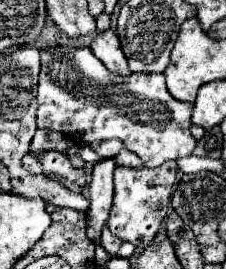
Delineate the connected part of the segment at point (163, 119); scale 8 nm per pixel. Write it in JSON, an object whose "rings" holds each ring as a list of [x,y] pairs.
{"rings":[[[55,47],[41,51],[41,73],[37,91],[37,127],[59,131],[73,141],[91,143],[103,139],[121,139],[125,147],[137,153],[145,167],[157,167],[169,159],[181,159],[193,153],[197,147],[191,135],[193,103],[177,101],[165,87],[163,73],[131,73],[129,77],[113,75],[105,65],[91,53],[89,47]]]}

